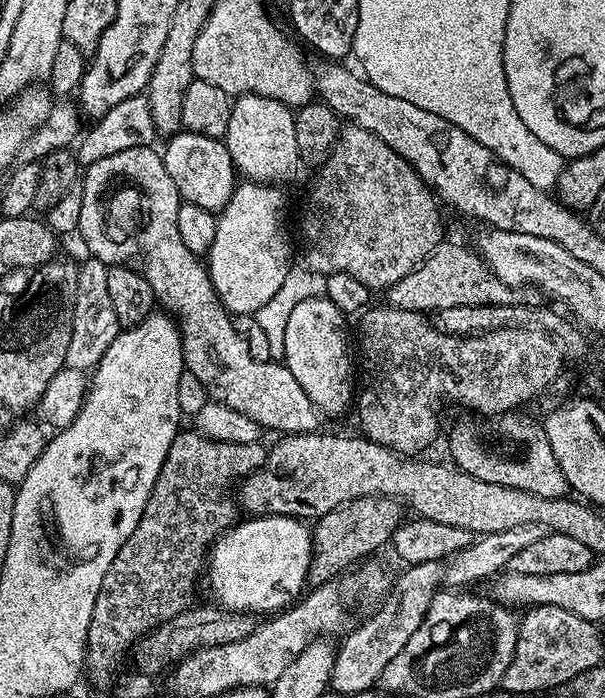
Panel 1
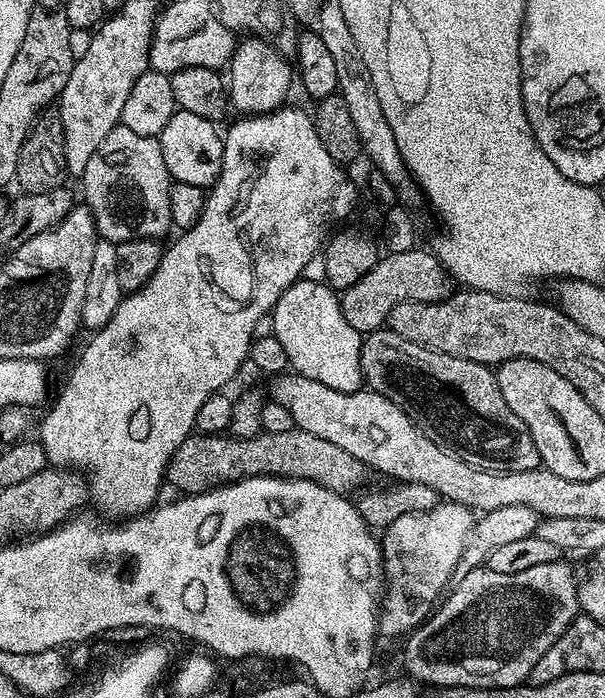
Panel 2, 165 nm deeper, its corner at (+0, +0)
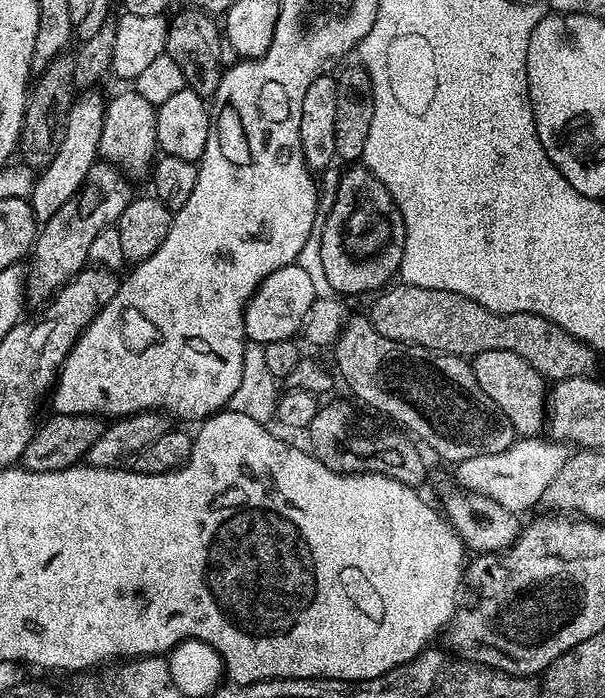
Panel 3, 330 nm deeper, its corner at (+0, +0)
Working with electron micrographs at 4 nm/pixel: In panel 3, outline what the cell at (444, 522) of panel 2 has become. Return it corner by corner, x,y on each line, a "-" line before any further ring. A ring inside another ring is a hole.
517,438
510,447
502,450
498,454
478,454
478,458
466,458
455,465
456,476
459,487
469,489
474,492
481,492
484,496
489,496
506,510
517,514
524,514
527,508
539,505
546,494
546,486
554,482
554,477
558,475
558,470
566,466
570,455
570,448
567,443
557,442
551,438

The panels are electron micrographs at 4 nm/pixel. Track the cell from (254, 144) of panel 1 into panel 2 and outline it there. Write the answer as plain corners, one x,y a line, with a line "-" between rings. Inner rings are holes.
256,36
247,38
235,45
232,59
226,65
226,83
228,98
233,109
240,114
261,116
263,112
275,112
285,103
284,100
294,88
294,68
289,57
283,56
278,49
272,47

